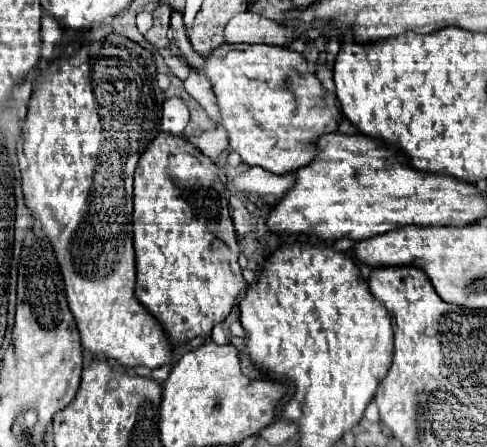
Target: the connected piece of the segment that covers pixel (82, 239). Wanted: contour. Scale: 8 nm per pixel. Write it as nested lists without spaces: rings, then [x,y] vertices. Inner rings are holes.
[[[108,35],[98,43],[98,57],[92,57],[88,47],[84,47],[42,71],[28,103],[22,139],[18,141],[24,201],[40,221],[60,265],[82,349],[96,355],[96,359],[114,361],[122,367],[156,369],[170,363],[172,357],[164,329],[134,297],[136,267],[132,249],[132,175],[140,155],[160,133],[162,103],[164,95],[156,83],[152,53],[126,37]],[[92,75],[98,75],[98,93],[94,93]]]

